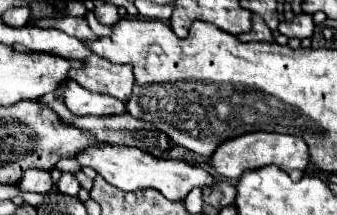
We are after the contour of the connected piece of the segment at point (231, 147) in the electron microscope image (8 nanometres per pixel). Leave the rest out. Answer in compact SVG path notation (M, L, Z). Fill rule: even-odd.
M254 131L254 133L246 133L232 141L224 141L222 145L218 145L216 151L210 155L208 163L210 163L210 167L214 167L218 171L218 175L222 175L230 181L240 181L244 171L258 169L264 165L276 165L276 167L288 171L290 177L298 181L304 175L304 169L308 167L310 159L308 159L308 145L304 143L302 137Z

